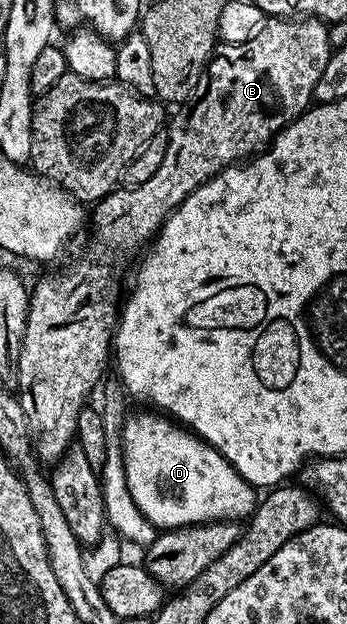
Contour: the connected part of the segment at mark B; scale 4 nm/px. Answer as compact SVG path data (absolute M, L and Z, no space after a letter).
M275 17L267 20L262 29L244 43L219 44L198 76L190 98L177 106L178 114L175 117L173 114L169 118L168 151L164 151L164 163L160 163L160 171L156 171L148 183L115 188L113 193L93 206L94 245L102 252L102 258L99 261L80 262L67 277L42 277L32 285L28 323L24 327L16 370L16 396L24 411L24 419L28 419L30 441L34 444L34 456L39 462L57 462L71 448L78 432L78 415L87 404L86 396L94 388L99 388L107 372L120 312L118 285L114 282L114 269L110 264L122 261L134 252L137 254L143 246L154 240L158 230L170 218L172 210L184 203L184 199L188 199L196 187L228 166L257 154L263 146L273 141L281 129L311 108L316 79L320 79L320 74L324 72L331 52L327 22L319 21L317 17Z

